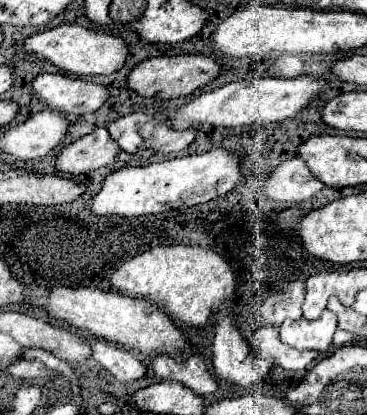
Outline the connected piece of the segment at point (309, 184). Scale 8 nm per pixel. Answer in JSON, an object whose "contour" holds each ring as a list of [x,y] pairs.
{"contour":[[[300,158],[280,162],[268,176],[256,176],[254,182],[258,190],[266,194],[270,200],[284,202],[308,200],[324,188],[324,184],[310,174],[310,170]]]}

